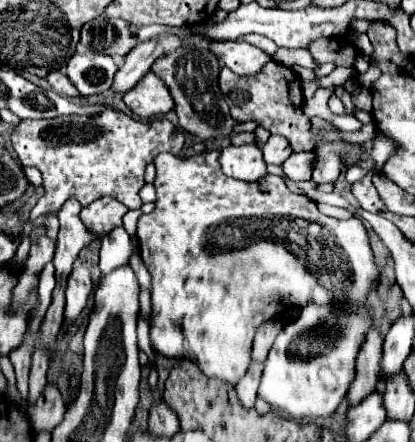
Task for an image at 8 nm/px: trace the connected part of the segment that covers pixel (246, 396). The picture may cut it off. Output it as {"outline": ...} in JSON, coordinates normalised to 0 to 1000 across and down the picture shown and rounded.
{"outline":[[[614,821],[595,835],[590,853],[571,867],[571,894],[586,912],[590,925],[605,925],[614,916],[614,903],[619,903],[619,876],[624,876],[624,862],[629,862],[629,844],[634,844],[634,826],[629,821]]]}

